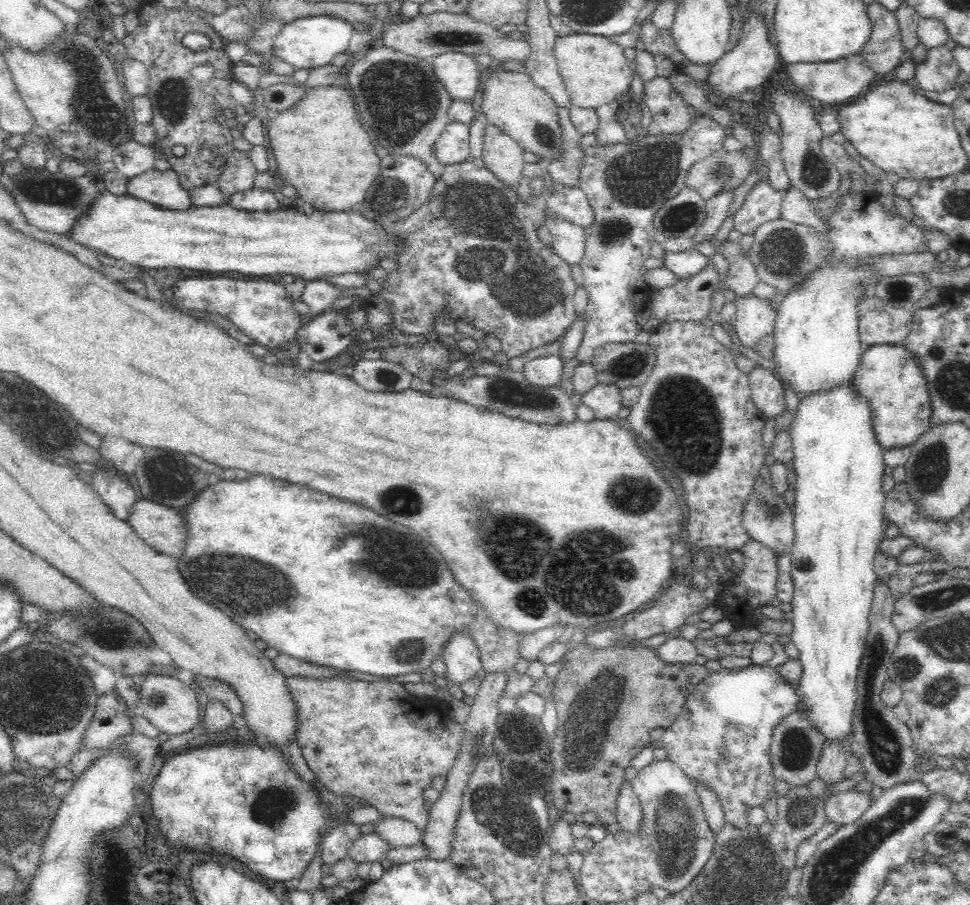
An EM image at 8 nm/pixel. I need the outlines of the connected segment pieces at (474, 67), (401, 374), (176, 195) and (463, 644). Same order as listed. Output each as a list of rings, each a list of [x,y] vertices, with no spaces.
[[[445,52],[430,61],[434,74],[453,100],[472,101],[480,83],[479,64],[474,56]]]
[[[358,360],[352,375],[362,388],[372,392],[402,392],[410,388],[412,374],[401,364],[382,360]]]
[[[152,168],[141,176],[128,179],[125,193],[164,211],[186,211],[192,207],[189,192],[180,187],[178,176],[170,170]]]
[[[468,627],[454,630],[452,636],[444,642],[440,659],[448,668],[448,679],[452,683],[460,684],[477,677],[482,669],[483,652]]]

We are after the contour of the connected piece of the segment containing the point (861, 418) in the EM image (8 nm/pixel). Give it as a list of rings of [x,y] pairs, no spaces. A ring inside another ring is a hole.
[[[846,382],[844,386],[830,390],[826,394],[816,394],[816,396],[808,396],[804,400],[800,400],[798,410],[795,413],[795,418],[791,422],[788,430],[789,437],[793,444],[793,459],[792,468],[796,474],[797,484],[794,490],[795,502],[791,508],[792,511],[792,526],[793,526],[793,541],[791,550],[789,552],[791,558],[791,577],[793,584],[792,600],[792,634],[790,634],[790,641],[800,653],[799,662],[802,666],[802,676],[798,680],[798,691],[796,695],[800,697],[799,702],[804,708],[803,713],[807,716],[809,724],[821,733],[825,743],[828,745],[838,745],[842,747],[847,758],[852,756],[851,741],[854,736],[854,716],[856,716],[856,700],[859,699],[859,678],[860,665],[863,664],[862,660],[865,652],[866,640],[869,636],[869,617],[871,614],[873,604],[873,594],[875,582],[877,579],[873,560],[879,542],[883,538],[884,522],[886,518],[883,516],[883,504],[885,492],[882,491],[881,478],[884,475],[884,461],[883,461],[883,448],[877,443],[876,437],[873,435],[873,428],[871,425],[870,409],[868,404],[863,402],[861,396],[857,396],[851,389],[851,383]]]

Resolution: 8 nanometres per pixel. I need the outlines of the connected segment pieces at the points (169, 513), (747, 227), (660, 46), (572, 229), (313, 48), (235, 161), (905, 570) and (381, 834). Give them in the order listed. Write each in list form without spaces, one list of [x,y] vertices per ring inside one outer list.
[[[138,499],[130,509],[127,523],[150,548],[175,557],[181,551],[185,524],[177,509],[148,499]]]
[[[760,180],[746,194],[746,200],[734,216],[734,230],[740,236],[754,234],[758,226],[780,219],[783,197],[772,189],[769,181]]]
[[[645,19],[641,23],[641,30],[646,51],[650,52],[652,55],[656,53],[666,53],[666,55],[675,62],[678,69],[690,64],[690,62],[687,62],[687,60],[683,58],[683,54],[677,50],[675,44],[673,44],[673,38],[669,30],[658,30],[649,19]]]
[[[548,220],[547,229],[552,233],[551,250],[569,266],[580,265],[585,252],[585,236],[580,226],[565,220]]]
[[[307,16],[284,24],[273,38],[271,52],[294,70],[312,70],[331,64],[334,56],[348,51],[355,29],[350,22],[332,16]]]
[[[234,151],[226,160],[226,166],[220,177],[215,180],[214,186],[222,195],[222,203],[229,205],[231,199],[237,194],[254,187],[254,179],[257,176],[257,169],[250,161],[247,151]]]
[[[943,560],[938,562],[918,562],[914,564],[899,563],[895,573],[887,580],[890,587],[893,600],[897,601],[902,596],[908,594],[914,588],[914,578],[922,572],[929,570],[940,570],[940,568],[948,568]]]
[[[382,816],[372,824],[372,832],[392,849],[420,846],[422,836],[416,823],[399,816]]]

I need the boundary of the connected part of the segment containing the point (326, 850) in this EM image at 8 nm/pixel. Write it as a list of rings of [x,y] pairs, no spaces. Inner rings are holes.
[[[348,822],[330,830],[321,842],[323,864],[332,866],[346,857],[348,845],[360,834],[360,825]]]

